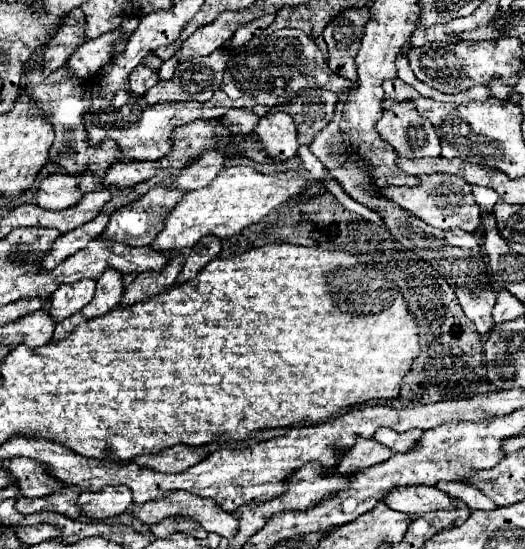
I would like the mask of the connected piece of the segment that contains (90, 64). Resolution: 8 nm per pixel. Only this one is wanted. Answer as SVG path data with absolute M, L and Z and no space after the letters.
M113 30L95 40L87 40L83 46L79 46L65 64L69 76L77 76L77 78L95 76L95 72L99 72L111 58L111 46L117 40L117 36L119 30Z

